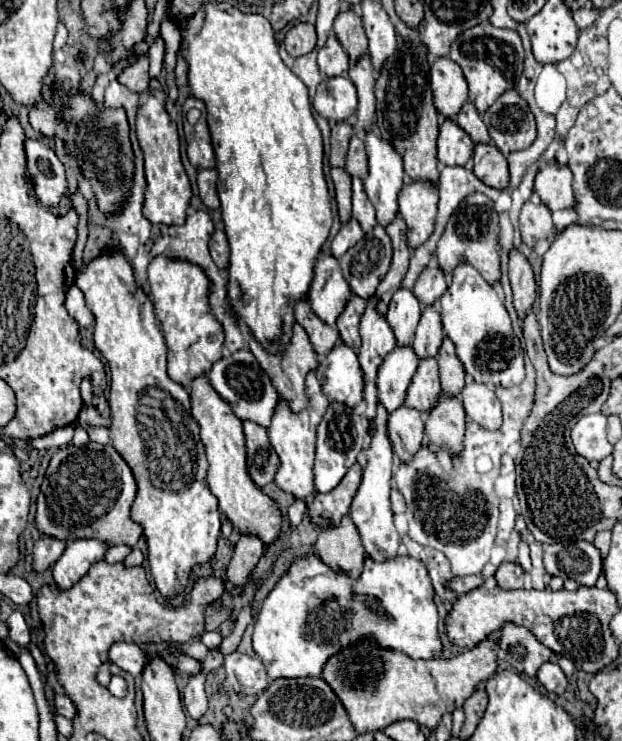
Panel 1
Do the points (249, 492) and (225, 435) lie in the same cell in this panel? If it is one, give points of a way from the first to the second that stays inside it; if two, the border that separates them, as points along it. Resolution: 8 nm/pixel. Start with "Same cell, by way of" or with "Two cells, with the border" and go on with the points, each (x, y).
Same cell, by way of (239, 464)

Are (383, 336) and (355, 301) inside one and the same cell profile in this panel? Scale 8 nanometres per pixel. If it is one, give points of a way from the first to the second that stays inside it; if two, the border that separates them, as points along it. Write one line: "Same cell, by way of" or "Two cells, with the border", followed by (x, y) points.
Two cells, with the border (357, 349), (362, 345), (359, 327), (362, 314), (364, 314), (364, 310), (367, 306), (367, 299)

